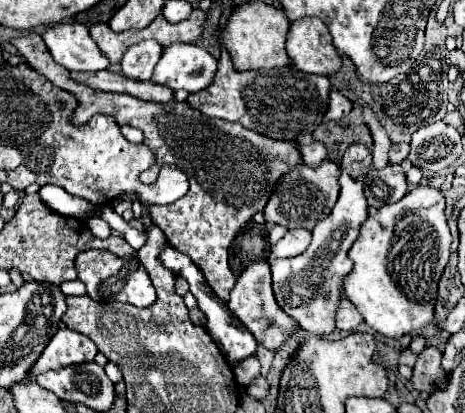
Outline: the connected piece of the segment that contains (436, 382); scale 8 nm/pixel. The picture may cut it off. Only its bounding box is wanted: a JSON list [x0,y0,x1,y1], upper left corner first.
[411,346,447,392]

